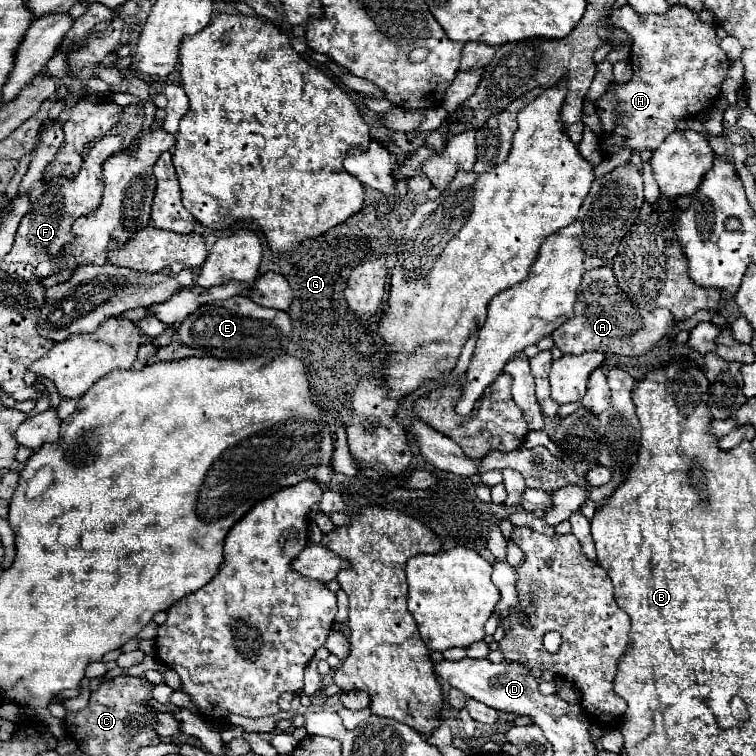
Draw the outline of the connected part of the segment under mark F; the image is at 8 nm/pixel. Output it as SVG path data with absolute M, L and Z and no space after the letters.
M118 135L114 137L102 137L94 143L94 147L88 151L82 169L78 175L70 179L52 179L40 189L30 191L30 211L24 215L18 231L16 231L16 241L12 251L4 257L8 263L30 263L38 265L40 261L52 259L64 245L66 241L72 241L72 223L82 217L94 213L98 209L98 203L102 199L102 161L106 161L110 155L122 151L122 139Z

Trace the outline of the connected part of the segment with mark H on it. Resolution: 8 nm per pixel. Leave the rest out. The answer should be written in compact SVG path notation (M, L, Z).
M624 5L624 7L612 11L610 21L612 21L614 25L618 25L620 29L624 29L624 31L632 37L632 53L630 53L630 61L632 61L632 65L638 65L638 67L634 67L634 75L632 75L630 81L626 81L626 83L612 83L610 89L596 101L596 111L598 111L598 117L600 117L602 123L602 132L606 134L602 135L600 138L601 150L606 157L618 153L622 147L628 147L630 151L640 151L640 153L642 153L642 151L654 151L654 149L656 149L670 133L676 131L676 123L678 123L678 121L682 121L682 119L692 119L692 117L698 117L698 115L704 115L706 111L710 111L710 109L714 107L714 103L718 101L718 95L720 95L720 85L722 85L722 81L724 81L726 75L728 75L730 61L728 61L726 53L720 49L720 37L716 35L714 27L708 25L708 23L702 23L700 17L698 17L696 13L692 13L690 9L686 9L686 7L682 7L682 5L672 7L666 15L644 15L644 17L636 15L634 9L632 9L630 5Z

